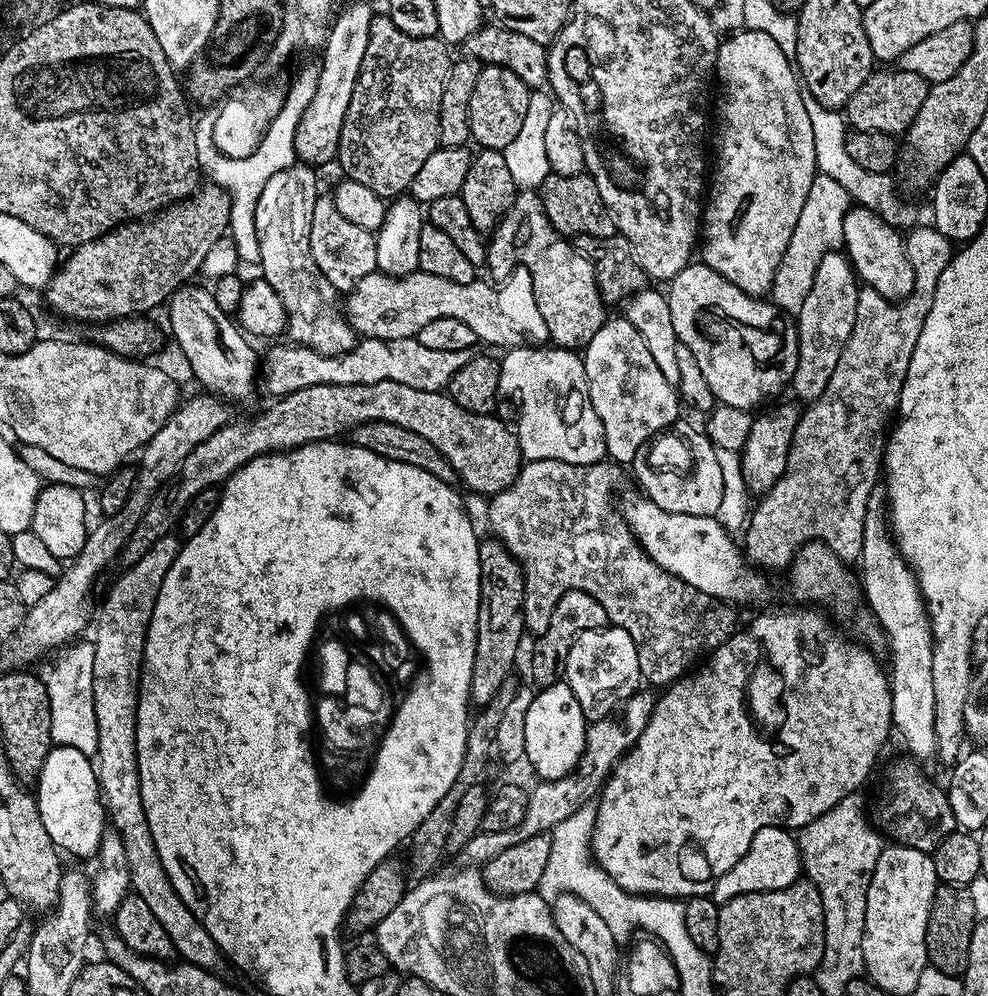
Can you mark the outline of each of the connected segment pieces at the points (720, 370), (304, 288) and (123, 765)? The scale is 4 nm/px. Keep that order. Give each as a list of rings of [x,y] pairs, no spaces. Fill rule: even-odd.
[[[689,262],[667,285],[666,295],[677,341],[698,358],[698,366],[719,403],[752,410],[755,404],[791,385],[798,366],[800,337],[775,303],[738,290],[734,282],[703,262]]]
[[[297,162],[278,170],[276,177],[262,186],[254,214],[260,251],[258,268],[264,271],[262,278],[274,286],[282,306],[288,311],[287,335],[292,335],[289,337],[302,348],[327,356],[340,356],[357,344],[358,337],[347,319],[324,312],[331,306],[334,292],[310,254],[310,218],[318,195],[316,174],[315,167]]]
[[[169,534],[158,538],[138,562],[127,565],[124,573],[112,584],[100,617],[96,620],[93,668],[93,704],[97,722],[97,746],[94,765],[100,795],[111,827],[121,836],[126,850],[131,891],[141,896],[150,906],[154,918],[162,924],[162,929],[170,936],[175,955],[181,961],[197,964],[200,968],[219,969],[222,953],[214,938],[194,918],[194,914],[178,898],[168,880],[164,867],[158,858],[150,826],[146,822],[146,810],[142,806],[142,790],[136,757],[136,723],[138,722],[138,702],[140,701],[140,670],[144,666],[144,647],[150,618],[154,614],[154,602],[158,602],[158,590],[166,578],[166,570],[178,558],[181,537]]]

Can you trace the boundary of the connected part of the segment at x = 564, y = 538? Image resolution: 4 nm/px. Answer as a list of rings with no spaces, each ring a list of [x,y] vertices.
[[[529,460],[521,463],[515,482],[487,501],[488,524],[496,535],[493,537],[507,548],[508,555],[522,562],[524,627],[529,633],[539,634],[550,626],[550,614],[554,614],[554,606],[558,606],[562,594],[582,590],[590,594],[590,598],[602,602],[602,610],[606,610],[615,627],[626,630],[626,634],[634,638],[643,683],[667,686],[675,684],[705,654],[728,641],[737,627],[736,616],[727,603],[710,602],[709,597],[698,595],[695,588],[659,568],[644,553],[635,534],[614,507],[614,500],[612,504],[612,491],[620,480],[620,472],[621,465],[615,462],[571,464],[557,460]]]

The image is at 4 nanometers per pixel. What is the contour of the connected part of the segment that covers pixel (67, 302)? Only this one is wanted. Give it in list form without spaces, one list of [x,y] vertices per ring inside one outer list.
[[[211,182],[205,183],[203,186],[196,189],[187,200],[182,200],[178,204],[169,204],[163,210],[139,220],[129,220],[125,223],[119,224],[118,227],[107,232],[105,236],[94,238],[85,244],[75,245],[71,249],[72,252],[68,256],[68,261],[61,263],[57,267],[56,273],[48,279],[46,287],[43,289],[42,295],[48,304],[52,304],[52,308],[60,316],[65,316],[68,320],[81,320],[84,324],[92,324],[91,326],[103,326],[114,320],[127,320],[130,316],[144,316],[145,314],[152,314],[156,307],[163,305],[176,291],[183,289],[184,285],[189,283],[201,271],[203,266],[203,259],[210,251],[210,246],[214,242],[218,242],[220,236],[228,232],[228,223],[230,222],[230,206],[232,200],[228,197],[224,189],[219,188],[218,185]]]

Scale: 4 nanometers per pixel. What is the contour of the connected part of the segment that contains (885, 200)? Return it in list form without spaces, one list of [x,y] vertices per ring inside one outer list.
[[[805,95],[804,105],[806,114],[810,117],[810,127],[814,130],[814,158],[819,175],[834,178],[834,182],[838,182],[859,207],[869,208],[891,228],[911,230],[917,227],[922,220],[920,212],[896,193],[897,181],[892,181],[893,177],[888,174],[874,174],[870,170],[862,170],[862,166],[858,166],[858,162],[850,158],[850,153],[846,151],[846,134],[849,129],[846,127],[845,117],[837,109],[822,106],[818,98],[810,95]]]

